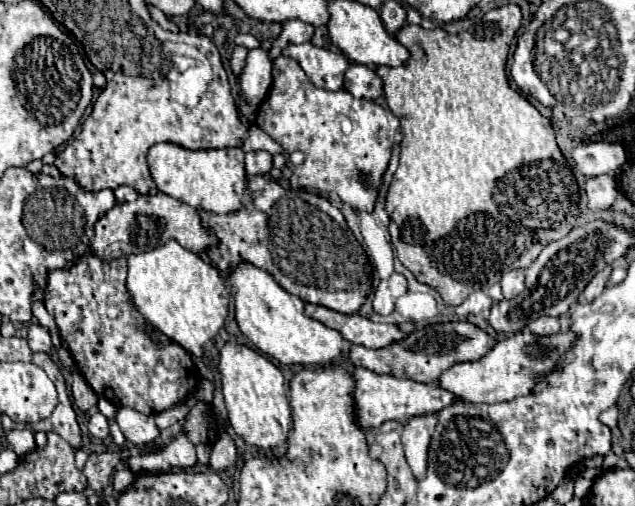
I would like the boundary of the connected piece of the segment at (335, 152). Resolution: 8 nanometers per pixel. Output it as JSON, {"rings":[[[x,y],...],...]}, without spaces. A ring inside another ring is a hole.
{"rings":[[[304,42],[290,44],[284,48],[284,54],[286,56],[274,60],[274,82],[266,100],[258,108],[256,124],[284,148],[286,156],[294,150],[304,154],[306,160],[298,170],[288,162],[296,172],[292,174],[292,186],[310,188],[322,194],[334,192],[354,210],[372,212],[382,186],[382,176],[392,156],[400,120],[378,102],[358,100],[342,90],[344,72],[350,66],[342,52],[330,52]]]}

